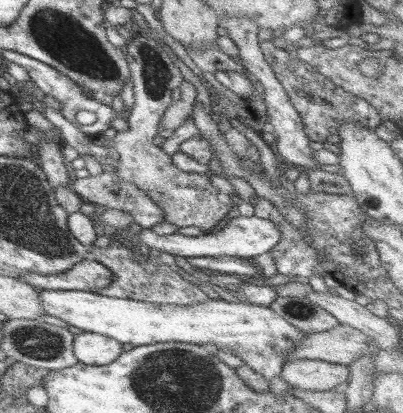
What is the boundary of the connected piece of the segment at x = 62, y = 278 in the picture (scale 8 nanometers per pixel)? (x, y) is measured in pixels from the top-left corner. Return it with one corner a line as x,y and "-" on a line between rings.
86,259
73,265
69,271
57,275
26,273
19,279
37,290
82,290
95,293
110,285
112,274
105,270
105,266

